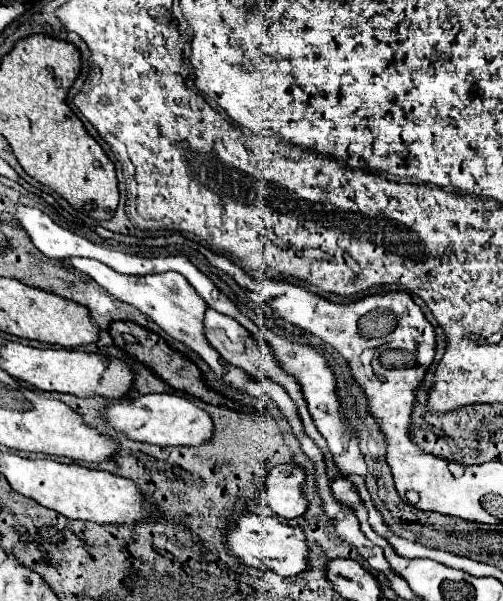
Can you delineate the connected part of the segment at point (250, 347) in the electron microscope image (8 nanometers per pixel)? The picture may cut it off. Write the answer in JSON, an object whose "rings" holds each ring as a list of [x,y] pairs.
{"rings":[[[209,308],[209,310],[207,310],[207,316],[205,316],[205,336],[207,336],[209,344],[221,354],[221,358],[223,358],[225,362],[229,362],[229,364],[233,364],[233,366],[237,366],[237,368],[243,368],[243,370],[245,370],[245,364],[255,364],[255,366],[257,366],[259,370],[263,370],[271,380],[275,380],[277,384],[281,384],[281,386],[289,392],[289,396],[295,400],[295,404],[297,404],[297,408],[299,408],[299,416],[301,416],[303,426],[305,426],[305,432],[307,432],[307,434],[315,440],[315,444],[323,450],[325,462],[329,462],[329,460],[333,462],[333,452],[327,448],[325,438],[319,434],[319,430],[317,430],[317,426],[315,426],[315,422],[313,422],[313,418],[311,418],[311,414],[309,414],[309,410],[307,410],[307,402],[305,402],[305,398],[303,398],[303,392],[301,392],[301,388],[299,388],[299,382],[297,382],[291,374],[287,374],[287,372],[281,368],[281,364],[279,364],[279,360],[277,360],[273,348],[271,348],[265,340],[261,340],[261,338],[257,338],[257,336],[251,336],[251,332],[247,332],[237,320],[233,320],[231,316],[225,316],[225,314],[221,314],[221,312],[213,310],[213,308]]]}

